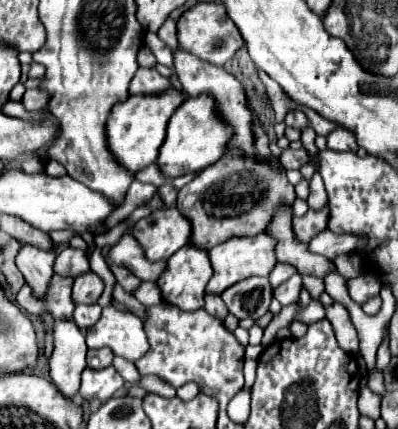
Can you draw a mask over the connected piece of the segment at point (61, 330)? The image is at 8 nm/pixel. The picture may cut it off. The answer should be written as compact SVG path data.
M55 319L53 321L53 353L51 353L51 379L57 389L73 397L79 391L81 373L85 365L85 337L73 319Z

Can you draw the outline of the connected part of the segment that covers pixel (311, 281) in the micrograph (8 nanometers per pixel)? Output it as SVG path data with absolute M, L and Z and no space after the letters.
M303 277L303 285L305 285L305 289L309 291L311 299L315 299L315 301L319 301L321 293L325 291L325 283L319 281L317 277Z

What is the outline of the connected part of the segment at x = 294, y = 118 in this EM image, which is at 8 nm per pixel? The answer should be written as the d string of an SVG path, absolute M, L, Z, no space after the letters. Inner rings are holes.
M289 109L287 115L285 115L285 125L289 127L297 127L297 129L303 129L307 125L307 117L303 111L299 109Z

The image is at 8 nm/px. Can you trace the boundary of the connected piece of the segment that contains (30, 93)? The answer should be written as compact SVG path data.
M27 89L21 103L25 105L25 109L33 111L33 109L41 109L47 107L47 93L43 93L43 89Z

